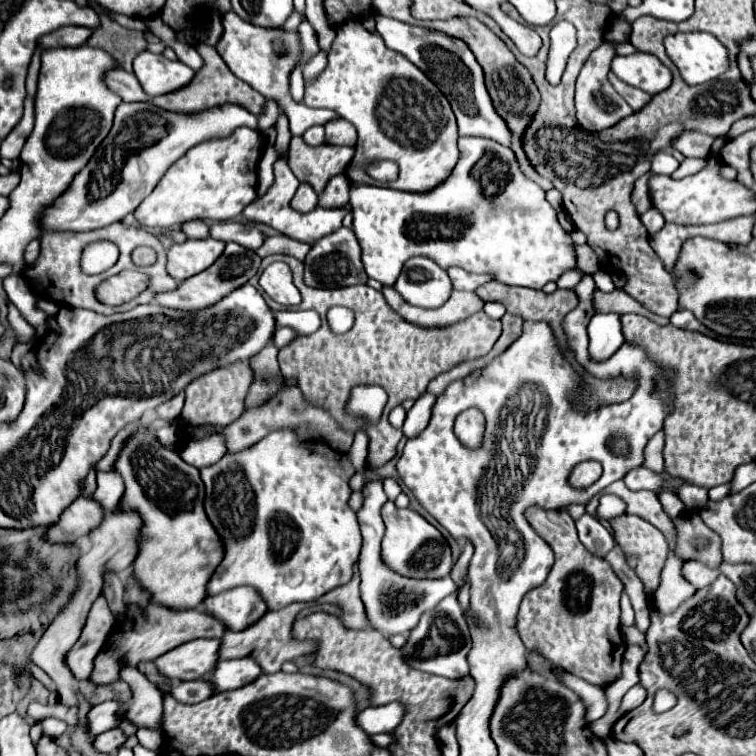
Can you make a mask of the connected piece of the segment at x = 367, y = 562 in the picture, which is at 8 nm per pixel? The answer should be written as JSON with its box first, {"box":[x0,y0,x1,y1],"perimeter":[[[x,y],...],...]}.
{"box":[358,482,456,638],"perimeter":[[[370,482],[364,488],[364,506],[358,512],[358,524],[362,532],[362,548],[358,556],[360,570],[360,600],[366,610],[366,620],[370,628],[378,630],[382,636],[390,638],[394,634],[406,634],[416,628],[420,616],[432,610],[444,596],[454,592],[456,584],[450,576],[440,580],[412,580],[406,576],[384,576],[386,564],[381,558],[381,542],[384,536],[384,522],[380,518],[380,508],[386,502],[382,482]]]}

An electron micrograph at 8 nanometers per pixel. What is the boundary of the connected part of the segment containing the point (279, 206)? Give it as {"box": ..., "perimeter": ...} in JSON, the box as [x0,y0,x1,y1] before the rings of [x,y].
{"box":[242,158,350,244],"perimeter":[[[284,158],[276,160],[276,164],[274,164],[274,176],[276,178],[274,178],[274,184],[268,190],[268,194],[256,198],[252,204],[248,204],[243,210],[242,213],[248,221],[256,224],[268,224],[268,226],[276,228],[278,232],[282,232],[282,234],[286,234],[286,236],[290,236],[294,240],[306,242],[306,244],[314,244],[316,240],[320,240],[320,238],[336,232],[336,228],[342,226],[342,218],[344,218],[346,212],[350,212],[350,208],[344,208],[344,210],[326,210],[326,208],[318,206],[310,214],[300,214],[300,212],[296,212],[296,210],[290,208],[290,200],[292,200],[292,196],[294,196],[294,192],[296,192],[296,188],[298,188],[300,182],[292,174],[292,170],[290,170],[290,166],[288,166],[288,162]]]}

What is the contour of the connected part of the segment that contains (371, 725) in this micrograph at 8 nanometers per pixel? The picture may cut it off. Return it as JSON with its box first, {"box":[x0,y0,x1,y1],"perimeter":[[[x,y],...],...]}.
{"box":[358,702,405,734],"perimeter":[[[390,702],[386,706],[376,706],[376,708],[366,708],[358,714],[358,726],[366,730],[368,734],[374,732],[394,732],[398,724],[402,722],[405,714],[405,706],[402,702]]]}

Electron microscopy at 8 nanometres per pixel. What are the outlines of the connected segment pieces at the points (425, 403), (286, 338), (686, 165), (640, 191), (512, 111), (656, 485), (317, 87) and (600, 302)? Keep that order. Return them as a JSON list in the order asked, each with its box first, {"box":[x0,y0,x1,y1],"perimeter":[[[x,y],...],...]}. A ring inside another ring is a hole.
[{"box":[402,392,436,438],"perimeter":[[[424,392],[416,402],[414,406],[408,410],[408,416],[406,416],[406,422],[402,426],[402,432],[408,436],[408,438],[414,438],[418,436],[430,422],[430,414],[432,414],[432,404],[436,402],[436,396],[430,394],[430,392]]]},{"box":[272,328,298,348],"perimeter":[[[278,328],[272,344],[276,344],[278,348],[284,348],[284,346],[286,346],[288,342],[292,342],[296,336],[298,336],[298,332],[294,332],[292,328]]]},{"box":[672,158,706,180],"perimeter":[[[686,158],[686,160],[678,166],[678,170],[672,174],[672,178],[674,178],[674,180],[680,180],[680,178],[684,178],[684,176],[688,176],[688,174],[694,174],[694,172],[702,170],[704,166],[706,166],[706,160],[692,160],[692,158]]]},{"box":[631,173,652,215],"perimeter":[[[646,173],[634,183],[634,190],[631,198],[639,215],[648,211],[652,206],[648,188],[650,175],[650,173]]]},{"box":[418,16,554,190],"perimeter":[[[456,16],[452,20],[430,20],[430,22],[420,22],[418,26],[422,28],[432,28],[432,30],[438,30],[438,32],[448,32],[448,36],[456,36],[460,40],[464,40],[468,44],[468,48],[472,48],[472,54],[476,56],[476,60],[480,60],[480,66],[484,68],[484,80],[486,80],[486,88],[488,88],[488,94],[492,98],[492,104],[496,108],[496,112],[500,112],[502,120],[508,124],[508,130],[512,132],[512,150],[514,150],[514,156],[520,164],[520,170],[530,178],[534,180],[542,190],[550,190],[554,188],[550,180],[544,180],[542,176],[536,174],[536,170],[530,166],[528,158],[524,156],[522,152],[522,146],[520,146],[520,140],[522,140],[522,134],[528,126],[528,122],[532,120],[532,114],[536,112],[538,108],[538,102],[540,102],[540,94],[538,94],[538,88],[534,86],[528,70],[514,58],[514,54],[506,48],[506,44],[492,32],[488,30],[484,24],[480,24],[480,20],[476,18],[468,18],[468,16]]]},{"box":[624,468,668,494],"perimeter":[[[634,468],[630,470],[626,476],[624,476],[624,482],[630,490],[652,490],[654,494],[660,494],[662,488],[664,488],[664,482],[666,482],[668,474],[662,472],[662,474],[656,474],[648,468]]]},{"box":[304,20,458,192],"perimeter":[[[358,20],[342,22],[336,32],[326,68],[314,80],[304,80],[304,104],[336,110],[358,128],[356,154],[346,176],[354,184],[372,186],[374,182],[376,186],[402,192],[428,192],[436,188],[458,162],[458,128],[448,100],[420,68],[402,54],[388,50],[382,38],[364,30]],[[378,160],[392,160],[400,166],[396,182],[382,184],[366,174],[368,164]]]},{"box":[594,290,670,326],"perimeter":[[[600,290],[594,292],[594,308],[596,312],[620,312],[620,314],[628,314],[628,312],[634,312],[634,314],[642,314],[662,326],[666,326],[670,320],[668,318],[662,318],[658,314],[652,314],[650,310],[646,310],[642,304],[638,304],[634,298],[630,298],[626,292],[620,292],[620,290],[614,290],[610,294],[604,294]]]}]

